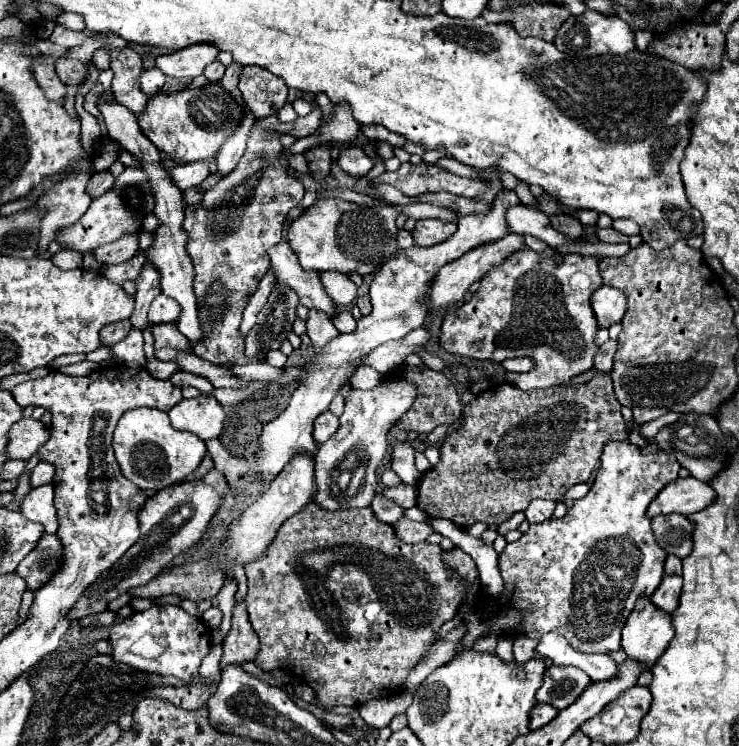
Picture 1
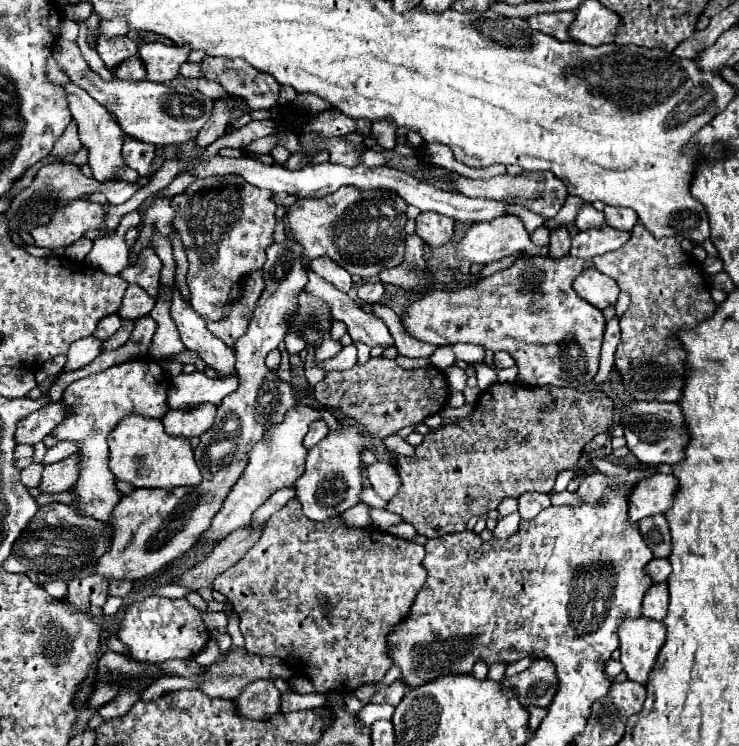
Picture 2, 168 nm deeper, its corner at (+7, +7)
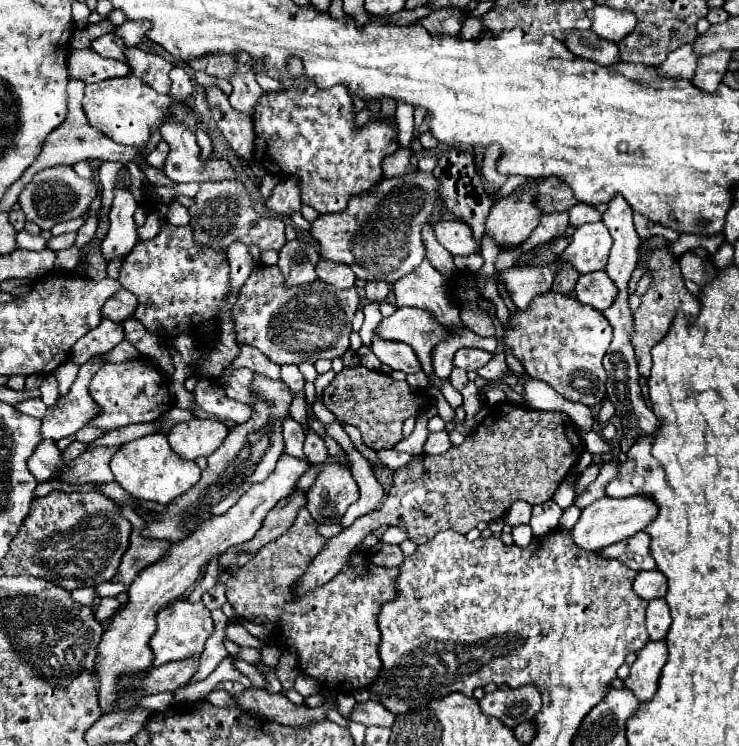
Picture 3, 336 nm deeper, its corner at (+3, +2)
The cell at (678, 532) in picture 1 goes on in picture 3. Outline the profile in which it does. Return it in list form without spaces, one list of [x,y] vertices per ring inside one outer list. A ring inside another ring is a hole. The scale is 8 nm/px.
[[[644,530],[630,536],[628,540],[622,540],[614,546],[604,548],[602,554],[612,556],[612,558],[620,558],[624,564],[628,564],[636,572],[656,568],[656,562],[650,554],[650,534],[646,534]]]

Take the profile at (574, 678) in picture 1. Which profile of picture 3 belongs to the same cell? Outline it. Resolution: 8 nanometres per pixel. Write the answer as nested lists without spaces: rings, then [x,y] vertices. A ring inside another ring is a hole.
[[[518,686],[518,688],[498,688],[492,694],[486,694],[480,700],[484,714],[490,714],[502,720],[508,728],[516,728],[524,720],[532,720],[542,708],[540,690],[536,686]]]

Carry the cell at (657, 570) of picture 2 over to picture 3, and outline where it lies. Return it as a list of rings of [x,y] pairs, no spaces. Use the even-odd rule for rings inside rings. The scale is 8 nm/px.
[[[660,570],[638,572],[638,576],[634,580],[634,592],[644,600],[664,598],[666,590],[668,590],[668,580]]]

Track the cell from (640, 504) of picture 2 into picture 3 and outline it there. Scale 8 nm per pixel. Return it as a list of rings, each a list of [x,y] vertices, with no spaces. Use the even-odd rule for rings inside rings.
[[[640,494],[630,496],[630,498],[602,496],[582,510],[580,520],[572,528],[572,540],[580,548],[586,548],[586,550],[606,548],[614,542],[620,542],[620,540],[630,538],[632,534],[644,530],[650,524],[650,520],[654,520],[654,514],[658,514],[658,506],[654,506],[654,502],[650,502],[650,498],[642,498]]]

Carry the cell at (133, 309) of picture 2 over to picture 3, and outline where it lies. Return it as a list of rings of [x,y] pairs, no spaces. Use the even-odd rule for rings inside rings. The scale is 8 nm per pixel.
[[[120,290],[114,298],[110,298],[104,308],[102,308],[102,314],[104,318],[108,320],[114,320],[114,322],[124,322],[128,318],[134,316],[134,310],[138,306],[138,298],[134,298],[134,294],[126,292],[126,290]]]

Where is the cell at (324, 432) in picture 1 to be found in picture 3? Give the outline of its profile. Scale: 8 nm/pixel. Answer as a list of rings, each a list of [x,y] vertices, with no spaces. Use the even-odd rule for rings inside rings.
[[[306,430],[306,440],[304,440],[304,454],[308,458],[308,462],[312,464],[320,464],[328,458],[328,450],[324,444],[324,438],[320,434],[316,434],[314,430]]]

